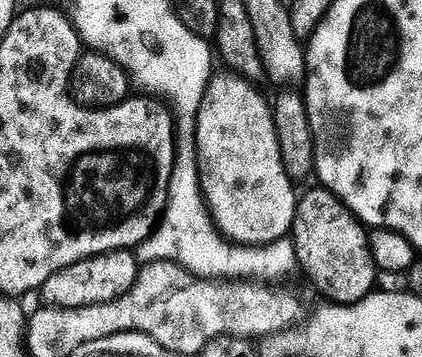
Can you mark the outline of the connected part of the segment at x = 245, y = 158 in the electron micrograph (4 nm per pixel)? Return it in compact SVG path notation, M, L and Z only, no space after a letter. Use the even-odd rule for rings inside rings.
M212 76L194 118L196 149L193 153L199 167L199 186L215 226L228 241L239 247L264 247L284 240L292 232L297 216L296 186L281 159L272 102L266 101L255 90L258 88L245 78L226 76Z

